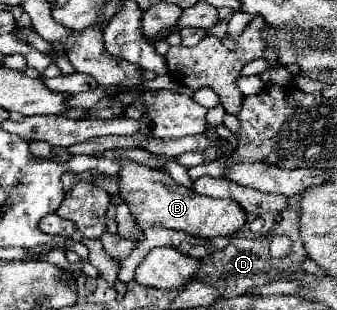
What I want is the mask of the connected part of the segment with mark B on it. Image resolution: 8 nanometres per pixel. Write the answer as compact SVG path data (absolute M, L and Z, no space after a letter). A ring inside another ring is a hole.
M118 159L122 165L120 171L120 193L124 203L130 207L136 225L144 231L148 227L166 227L184 231L192 237L216 237L216 235L234 235L246 223L246 213L230 199L210 199L194 193L188 187L178 185L168 173L138 165L130 159Z

